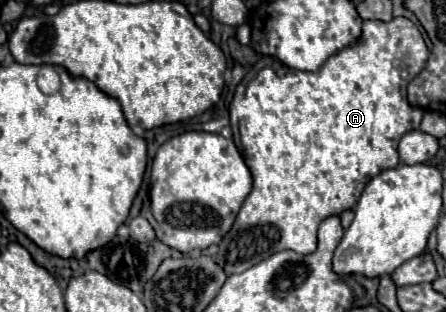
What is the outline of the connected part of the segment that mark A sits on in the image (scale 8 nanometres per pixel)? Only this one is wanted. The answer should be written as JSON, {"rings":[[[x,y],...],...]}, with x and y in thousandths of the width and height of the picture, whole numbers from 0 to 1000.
{"rings":[[[888,54],[879,61],[874,74],[857,74],[857,67],[816,67],[812,80],[812,119],[807,131],[794,144],[794,151],[780,151],[780,157],[767,157],[762,170],[744,176],[709,234],[686,234],[686,228],[664,228],[664,221],[650,221],[641,215],[632,196],[614,189],[614,183],[583,183],[578,202],[552,234],[552,247],[543,253],[543,266],[534,272],[529,285],[529,304],[525,304],[525,324],[516,337],[516,349],[529,356],[534,369],[534,420],[538,420],[538,458],[543,458],[543,478],[547,478],[547,516],[565,554],[565,574],[570,574],[570,599],[561,612],[561,625],[552,631],[520,734],[502,753],[502,766],[493,772],[489,785],[489,811],[484,811],[484,843],[502,862],[507,881],[520,881],[520,875],[543,875],[552,862],[561,862],[565,849],[601,830],[605,817],[623,811],[623,804],[641,804],[641,798],[655,798],[664,811],[700,811],[709,798],[709,740],[713,740],[713,721],[744,696],[744,689],[762,689],[767,676],[776,670],[789,670],[807,631],[807,619],[816,612],[821,587],[843,567],[852,548],[861,542],[883,542],[892,522],[897,522],[897,503],[892,503],[892,452],[897,439],[910,426],[910,420],[924,420],[924,413],[937,413],[942,407],[942,388],[946,388],[946,369],[951,356],[919,337],[915,324],[915,266],[951,221],[955,196],[960,196],[960,151],[937,99],[937,87],[910,61],[910,54]]]}

